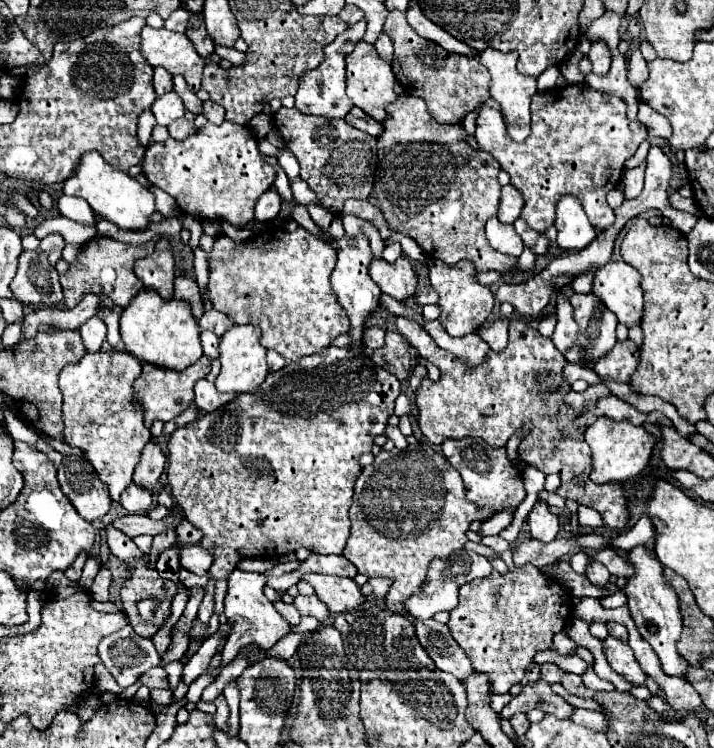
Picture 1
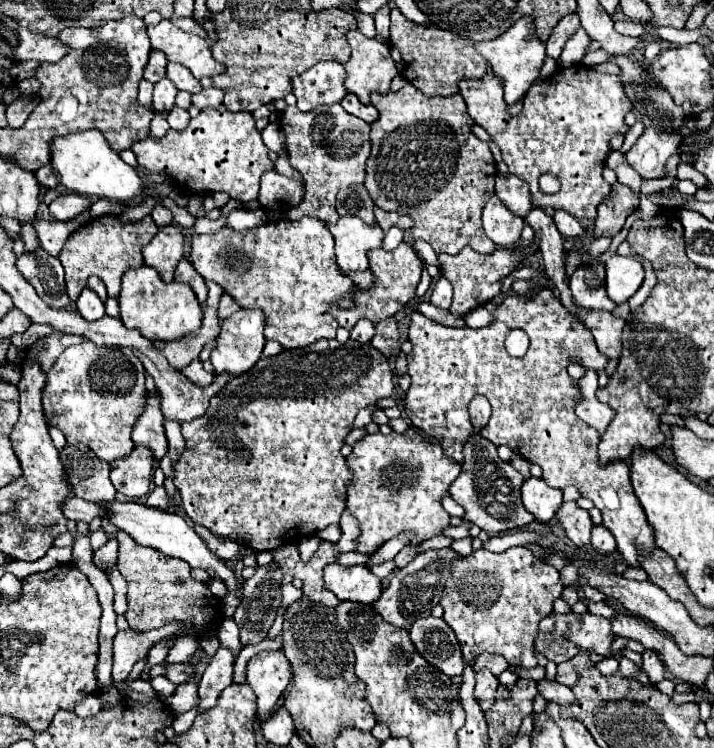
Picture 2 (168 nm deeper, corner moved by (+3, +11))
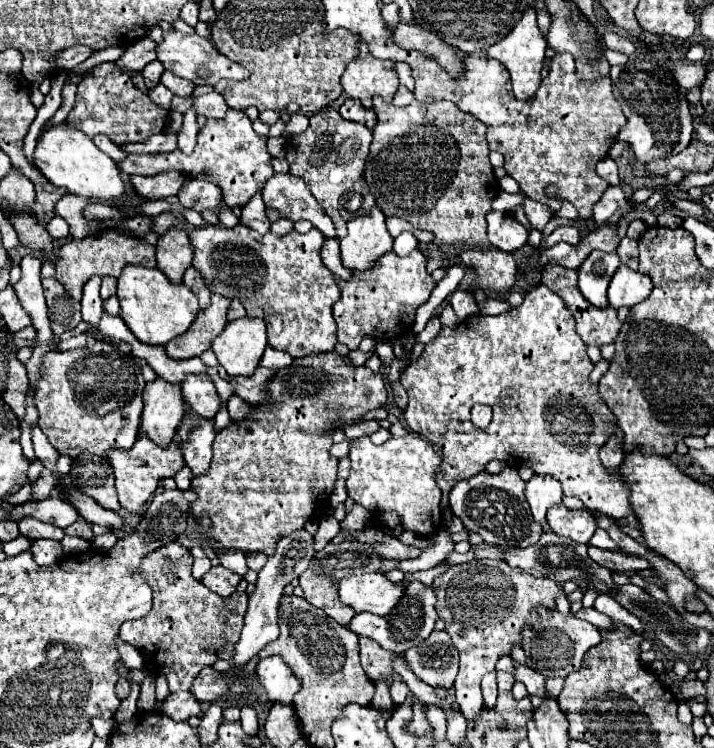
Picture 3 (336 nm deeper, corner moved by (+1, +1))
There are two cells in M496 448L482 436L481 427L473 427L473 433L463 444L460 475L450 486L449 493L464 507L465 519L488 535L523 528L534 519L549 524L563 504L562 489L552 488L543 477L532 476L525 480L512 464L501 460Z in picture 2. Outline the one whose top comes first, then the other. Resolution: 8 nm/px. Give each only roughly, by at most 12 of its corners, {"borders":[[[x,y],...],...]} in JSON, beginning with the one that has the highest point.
{"borders":[[[481,427],[463,444],[449,488],[465,519],[488,535],[535,519],[525,479]],[[532,476],[521,486],[522,505],[549,524],[563,504],[562,489]]]}

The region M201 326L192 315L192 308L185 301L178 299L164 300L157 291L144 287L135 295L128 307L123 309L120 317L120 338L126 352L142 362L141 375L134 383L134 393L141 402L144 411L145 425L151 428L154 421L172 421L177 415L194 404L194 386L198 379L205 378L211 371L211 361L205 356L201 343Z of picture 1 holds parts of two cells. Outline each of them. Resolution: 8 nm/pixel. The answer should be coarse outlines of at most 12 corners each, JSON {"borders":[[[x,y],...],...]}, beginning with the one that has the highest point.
{"borders":[[[144,287],[120,317],[126,352],[184,371],[204,355],[192,308]],[[204,354],[184,371],[142,364],[134,393],[146,427],[194,404],[211,371]]]}

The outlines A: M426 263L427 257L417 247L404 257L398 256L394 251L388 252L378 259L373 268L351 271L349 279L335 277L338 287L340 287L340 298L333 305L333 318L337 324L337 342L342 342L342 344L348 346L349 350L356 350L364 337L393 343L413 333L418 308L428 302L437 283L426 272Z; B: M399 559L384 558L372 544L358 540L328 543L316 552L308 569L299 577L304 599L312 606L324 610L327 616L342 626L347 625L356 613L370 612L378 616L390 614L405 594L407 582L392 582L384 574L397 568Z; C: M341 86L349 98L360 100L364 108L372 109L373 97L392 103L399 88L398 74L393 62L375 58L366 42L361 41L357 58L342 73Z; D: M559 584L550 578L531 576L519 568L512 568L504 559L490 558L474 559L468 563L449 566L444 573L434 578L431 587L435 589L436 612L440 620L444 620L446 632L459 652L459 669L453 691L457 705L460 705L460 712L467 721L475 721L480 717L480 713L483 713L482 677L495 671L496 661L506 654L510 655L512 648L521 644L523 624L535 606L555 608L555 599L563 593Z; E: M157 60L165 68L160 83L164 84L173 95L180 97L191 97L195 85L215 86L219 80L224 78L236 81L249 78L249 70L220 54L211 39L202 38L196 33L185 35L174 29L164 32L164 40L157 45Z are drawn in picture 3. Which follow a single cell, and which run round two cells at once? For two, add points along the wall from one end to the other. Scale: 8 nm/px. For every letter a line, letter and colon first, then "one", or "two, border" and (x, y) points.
A: one
B: two, border (383, 575), (379, 572), (349, 574), (338, 582), (336, 589), (339, 598), (357, 612)
C: one
D: one
E: two, border (165, 70), (172, 71), (195, 84)

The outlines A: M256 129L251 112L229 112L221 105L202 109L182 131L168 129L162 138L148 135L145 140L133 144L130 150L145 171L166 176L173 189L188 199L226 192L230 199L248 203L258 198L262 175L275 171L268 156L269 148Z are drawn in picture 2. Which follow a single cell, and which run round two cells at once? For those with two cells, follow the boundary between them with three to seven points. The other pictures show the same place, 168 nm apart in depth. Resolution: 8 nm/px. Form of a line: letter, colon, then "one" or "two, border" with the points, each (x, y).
A: one

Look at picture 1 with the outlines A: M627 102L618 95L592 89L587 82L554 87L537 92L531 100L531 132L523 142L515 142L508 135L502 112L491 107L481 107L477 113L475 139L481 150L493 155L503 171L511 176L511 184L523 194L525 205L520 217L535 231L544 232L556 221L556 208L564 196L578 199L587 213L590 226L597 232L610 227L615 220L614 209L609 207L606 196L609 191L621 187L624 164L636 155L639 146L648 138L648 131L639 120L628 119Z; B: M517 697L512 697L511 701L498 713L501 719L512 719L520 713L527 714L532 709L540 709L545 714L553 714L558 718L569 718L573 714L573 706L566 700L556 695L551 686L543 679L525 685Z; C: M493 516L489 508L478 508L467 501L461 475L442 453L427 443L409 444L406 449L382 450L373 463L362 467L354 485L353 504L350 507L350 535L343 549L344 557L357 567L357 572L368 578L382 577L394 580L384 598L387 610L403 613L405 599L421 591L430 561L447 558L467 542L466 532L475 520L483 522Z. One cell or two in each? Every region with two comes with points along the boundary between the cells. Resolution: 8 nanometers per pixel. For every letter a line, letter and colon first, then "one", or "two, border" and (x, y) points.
A: one
B: one
C: one

